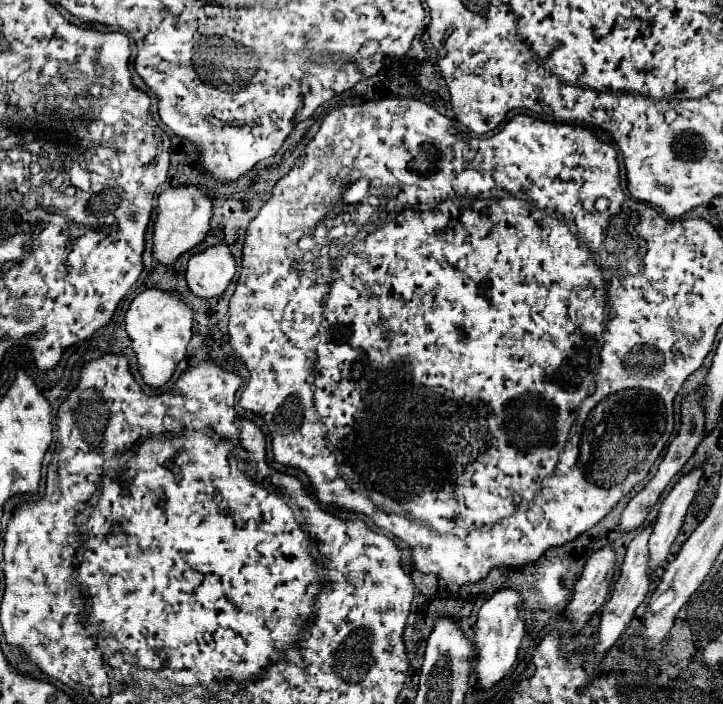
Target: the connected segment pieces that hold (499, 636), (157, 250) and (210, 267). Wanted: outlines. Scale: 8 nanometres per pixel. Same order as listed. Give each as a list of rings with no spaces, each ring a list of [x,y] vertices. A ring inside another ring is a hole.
[[[499,588],[481,606],[475,630],[475,648],[477,648],[475,672],[481,688],[491,688],[495,682],[499,682],[517,660],[517,652],[525,636],[525,618],[521,618],[521,610],[523,610],[521,594],[513,588]]]
[[[179,184],[163,190],[157,200],[157,222],[153,236],[153,258],[159,264],[173,264],[183,252],[197,246],[209,232],[213,200],[195,184]]]
[[[219,242],[189,258],[185,278],[193,294],[201,298],[213,298],[225,292],[235,276],[235,270],[237,264],[229,244]]]

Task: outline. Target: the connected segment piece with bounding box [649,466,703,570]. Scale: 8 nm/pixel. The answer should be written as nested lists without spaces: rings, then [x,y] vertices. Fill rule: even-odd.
[[[697,466],[695,470],[681,474],[675,486],[669,490],[667,498],[663,500],[659,514],[657,514],[657,524],[649,538],[649,552],[651,552],[649,568],[651,570],[665,564],[671,544],[675,542],[683,526],[683,518],[687,514],[691,500],[695,498],[695,490],[701,478],[703,478],[703,466]]]

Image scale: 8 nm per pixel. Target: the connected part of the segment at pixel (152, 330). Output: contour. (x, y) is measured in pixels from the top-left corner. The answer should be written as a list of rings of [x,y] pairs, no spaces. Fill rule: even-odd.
[[[151,286],[133,298],[125,314],[125,328],[131,338],[131,348],[137,354],[139,372],[151,388],[159,388],[171,378],[177,362],[181,362],[181,358],[185,356],[185,348],[191,340],[191,326],[193,310],[173,290]]]

